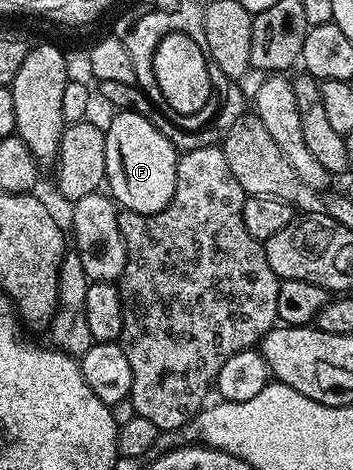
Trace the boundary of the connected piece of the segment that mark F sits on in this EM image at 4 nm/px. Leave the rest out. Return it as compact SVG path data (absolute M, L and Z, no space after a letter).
M120 111L116 113L117 117L113 119L104 129L104 142L106 143L106 189L117 206L129 209L135 213L157 213L166 208L170 203L170 199L174 195L174 187L176 186L176 162L178 160L178 149L175 149L173 138L167 137L154 125L146 120L142 115L129 111Z

